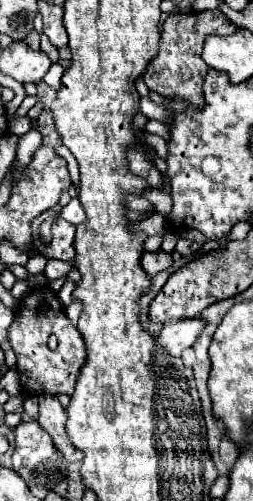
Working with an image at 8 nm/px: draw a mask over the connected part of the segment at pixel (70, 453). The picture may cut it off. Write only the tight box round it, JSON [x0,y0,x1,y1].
[37,395,83,461]

